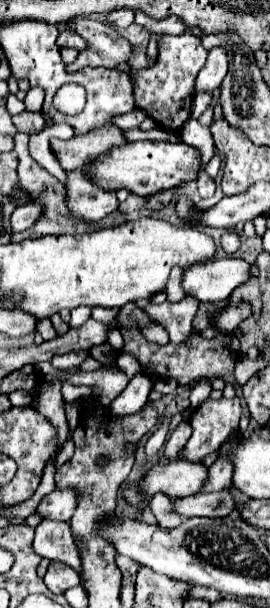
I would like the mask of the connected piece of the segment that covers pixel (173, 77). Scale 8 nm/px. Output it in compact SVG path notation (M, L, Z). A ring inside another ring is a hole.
M160 36L158 58L146 70L134 72L132 88L136 108L144 110L156 124L170 132L180 132L182 124L190 118L190 108L194 100L194 82L198 72L206 64L208 50L196 36Z

